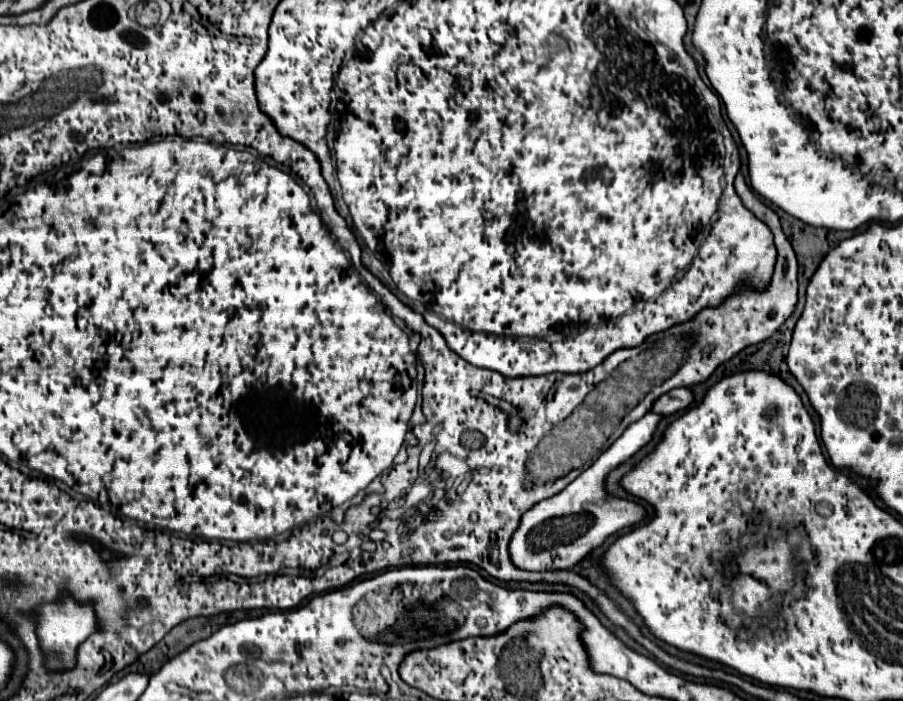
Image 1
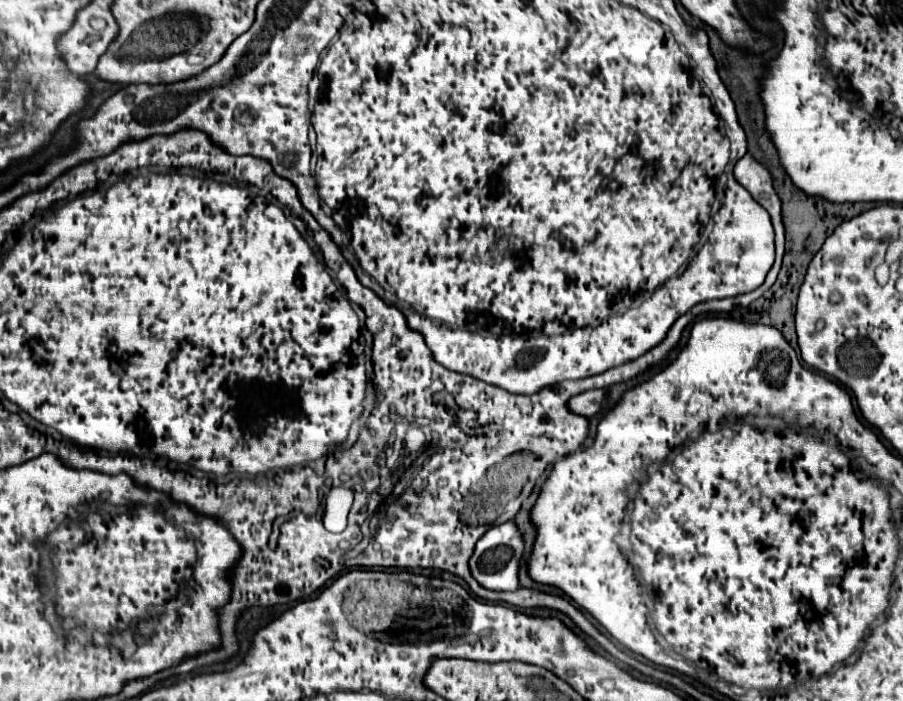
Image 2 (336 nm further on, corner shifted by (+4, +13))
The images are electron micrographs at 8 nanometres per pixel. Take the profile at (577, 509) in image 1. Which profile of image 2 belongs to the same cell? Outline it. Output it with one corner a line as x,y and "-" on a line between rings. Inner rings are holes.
512,521
506,525
492,527
486,537
478,539
474,553
470,557
470,571
472,577
490,591
516,591
518,589
518,563
520,563
520,553
522,553
522,539

